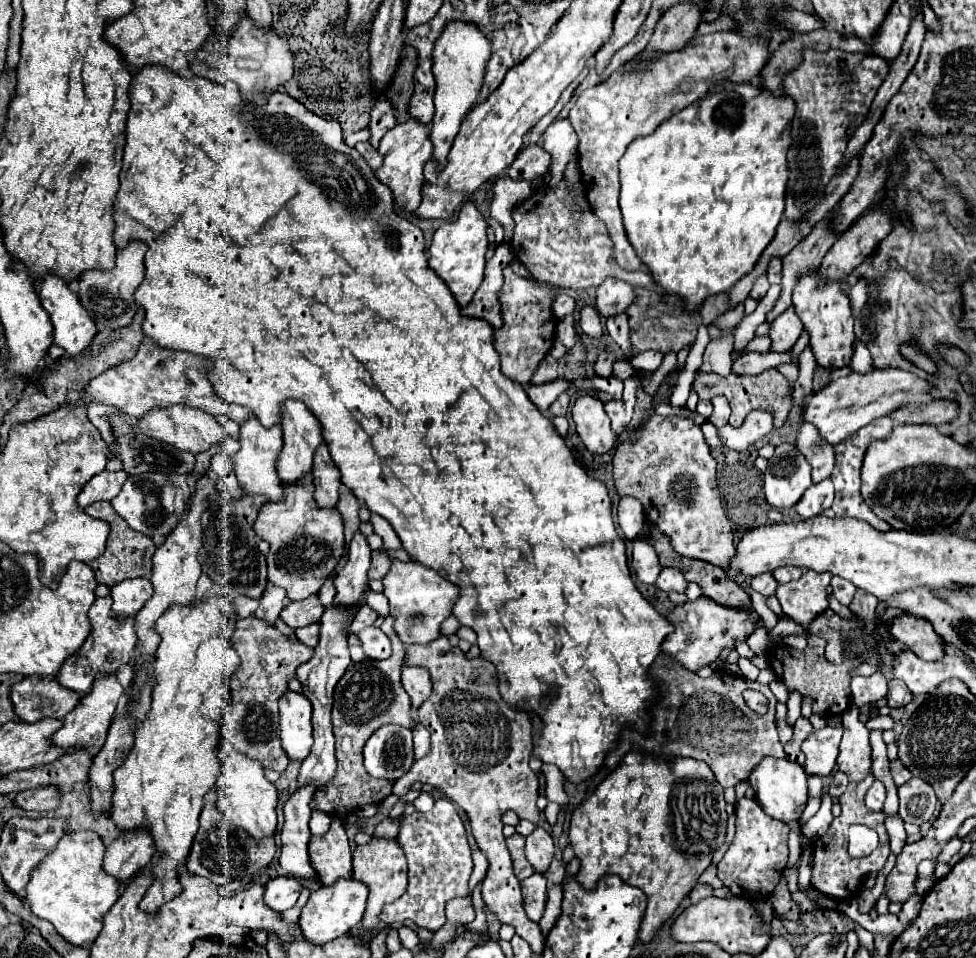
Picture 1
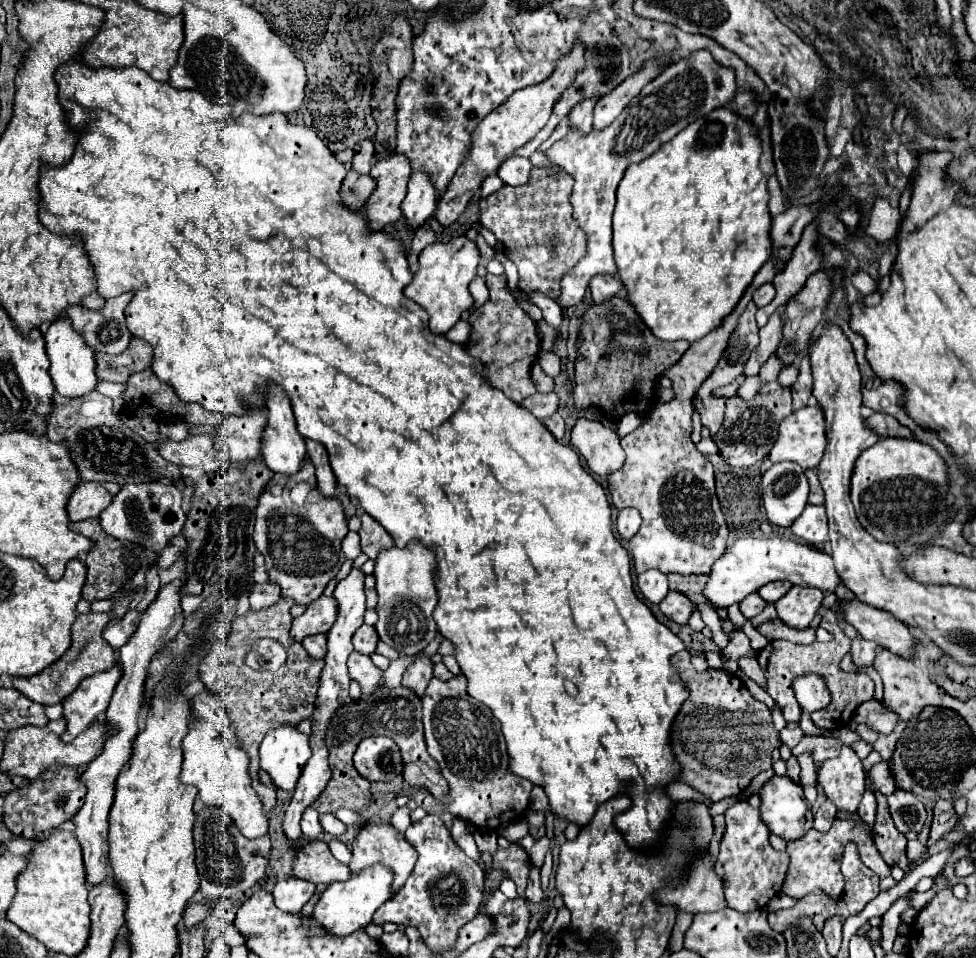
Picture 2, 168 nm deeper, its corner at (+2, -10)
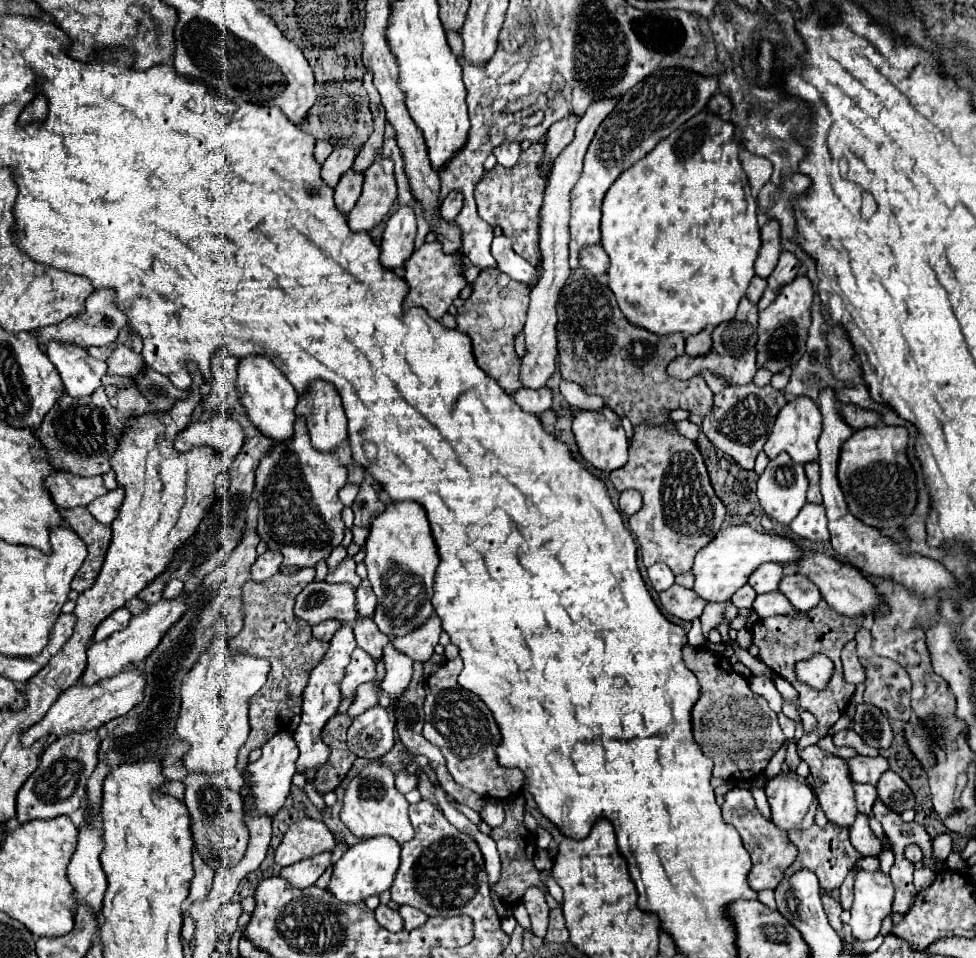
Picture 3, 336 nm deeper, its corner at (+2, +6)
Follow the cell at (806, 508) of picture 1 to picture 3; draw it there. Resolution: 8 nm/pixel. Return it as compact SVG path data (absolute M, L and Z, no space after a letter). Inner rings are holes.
M804 504L800 514L790 524L792 532L800 538L814 540L814 542L826 542L830 538L828 534L828 522L824 514L824 506L820 504Z

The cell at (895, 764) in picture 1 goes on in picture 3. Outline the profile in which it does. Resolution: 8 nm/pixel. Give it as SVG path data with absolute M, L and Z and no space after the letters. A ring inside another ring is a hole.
M854 756L848 760L848 774L856 784L876 784L886 770L888 770L888 760L882 756L878 758Z

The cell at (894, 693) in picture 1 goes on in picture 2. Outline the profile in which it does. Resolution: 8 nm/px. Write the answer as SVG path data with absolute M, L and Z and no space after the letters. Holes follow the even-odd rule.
M868 700L864 704L860 704L854 712L854 720L866 722L870 724L874 730L878 730L880 734L890 734L894 730L894 726L898 724L898 716L896 712L892 712L890 708L886 708L882 702L878 700Z

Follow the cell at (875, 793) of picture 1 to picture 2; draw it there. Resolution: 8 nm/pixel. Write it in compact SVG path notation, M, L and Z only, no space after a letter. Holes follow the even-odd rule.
M868 788L864 792L864 798L860 802L860 808L858 808L858 816L868 822L868 824L874 824L874 816L876 816L876 798L874 798L874 792Z

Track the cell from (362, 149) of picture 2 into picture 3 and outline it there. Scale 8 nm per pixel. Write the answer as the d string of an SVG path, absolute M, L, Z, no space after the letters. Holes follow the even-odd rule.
M338 146L334 148L334 152L326 158L326 162L322 164L322 180L334 188L340 180L340 176L344 176L344 172L348 172L354 164L356 158L356 150L350 146Z

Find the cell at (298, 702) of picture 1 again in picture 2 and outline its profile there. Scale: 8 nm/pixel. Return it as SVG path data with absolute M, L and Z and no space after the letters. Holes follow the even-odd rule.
M296 724L274 728L260 744L260 768L266 770L282 790L292 790L296 786L310 756L310 736L300 732Z

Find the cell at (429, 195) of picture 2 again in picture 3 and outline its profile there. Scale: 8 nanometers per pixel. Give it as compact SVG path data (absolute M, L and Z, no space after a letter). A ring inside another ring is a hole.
M400 206L386 222L380 242L380 264L388 270L400 270L414 252L416 216L408 206Z

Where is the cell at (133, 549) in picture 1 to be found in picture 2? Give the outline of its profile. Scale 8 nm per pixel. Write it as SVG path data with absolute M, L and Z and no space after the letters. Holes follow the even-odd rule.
M88 518L88 520L82 520L82 522L70 522L70 528L74 532L78 532L78 534L84 534L84 536L92 538L96 542L96 546L86 556L88 576L86 576L86 584L82 588L82 598L86 598L90 602L112 598L124 586L128 586L128 582L140 570L140 560L138 560L138 556L132 554L132 548L128 544L120 542L114 536L106 536L106 532L100 528L100 520L98 518Z

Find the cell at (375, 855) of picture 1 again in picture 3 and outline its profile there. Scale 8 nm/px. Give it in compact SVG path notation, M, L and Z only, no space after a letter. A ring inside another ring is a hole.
M370 760L364 764L360 774L352 778L344 792L344 806L340 810L340 820L358 838L388 834L398 844L408 842L414 836L414 828L408 818L408 800L394 786L394 772L382 760Z

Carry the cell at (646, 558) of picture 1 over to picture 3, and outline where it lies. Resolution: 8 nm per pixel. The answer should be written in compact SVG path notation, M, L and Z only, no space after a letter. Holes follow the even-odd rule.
M666 564L650 566L648 568L648 576L650 576L650 582L652 582L656 592L664 592L666 588L670 588L674 584L674 574Z

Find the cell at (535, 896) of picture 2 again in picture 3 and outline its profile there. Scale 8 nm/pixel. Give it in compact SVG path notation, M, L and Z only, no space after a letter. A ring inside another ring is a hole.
M530 888L524 898L522 898L528 914L530 914L530 920L532 920L532 932L540 938L544 938L546 930L548 930L548 914L550 914L550 908L546 904L546 898L544 894L538 890L538 888Z

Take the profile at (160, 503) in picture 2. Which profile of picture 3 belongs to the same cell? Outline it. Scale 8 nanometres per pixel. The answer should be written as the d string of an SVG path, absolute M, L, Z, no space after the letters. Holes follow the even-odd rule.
M118 486L116 490L110 490L108 494L96 498L90 506L88 506L88 512L100 522L100 524L110 524L116 516L118 516L118 510L122 506L122 500L124 500L124 490Z

